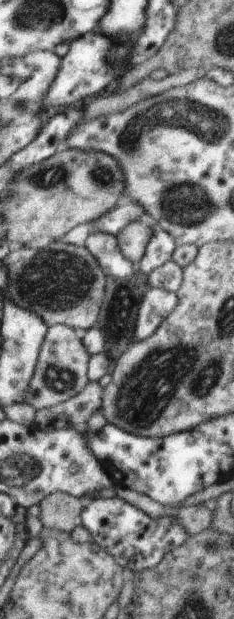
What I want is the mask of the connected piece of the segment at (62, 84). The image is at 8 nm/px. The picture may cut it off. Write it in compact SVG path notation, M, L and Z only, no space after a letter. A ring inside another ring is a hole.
M99 28L91 30L89 33L83 34L80 38L69 43L69 50L61 58L61 65L57 66L57 74L53 78L52 86L47 88L43 104L45 108L49 106L61 106L61 108L80 108L87 97L95 97L104 88L110 88L119 80L120 74L113 66L107 64L107 56L109 50L113 50L113 42L111 38L103 36L99 32Z

